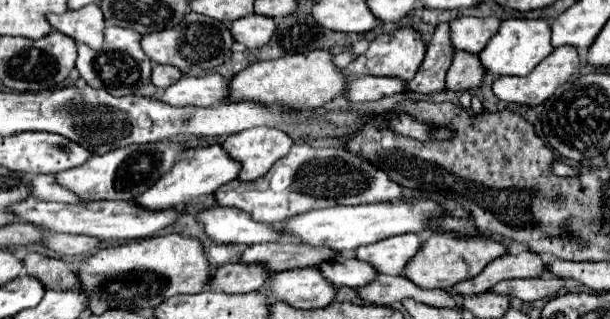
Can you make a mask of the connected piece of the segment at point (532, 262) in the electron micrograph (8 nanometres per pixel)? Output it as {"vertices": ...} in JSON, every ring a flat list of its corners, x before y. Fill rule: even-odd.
{"vertices":[[522,251,518,255,502,255,494,259,480,275,460,281,454,285,448,293,452,295,480,295,486,293,490,287,494,287,498,281,514,279,514,277,538,277,538,271,542,271,542,259,540,255,532,251]]}

